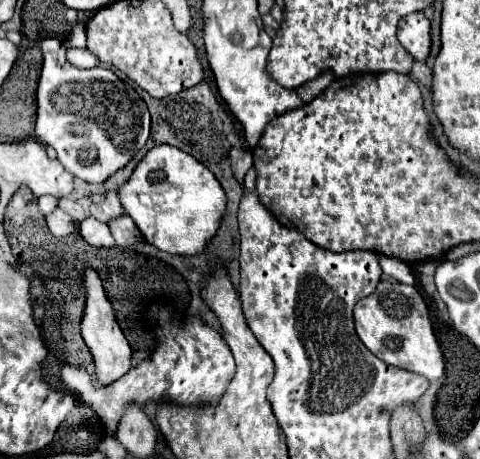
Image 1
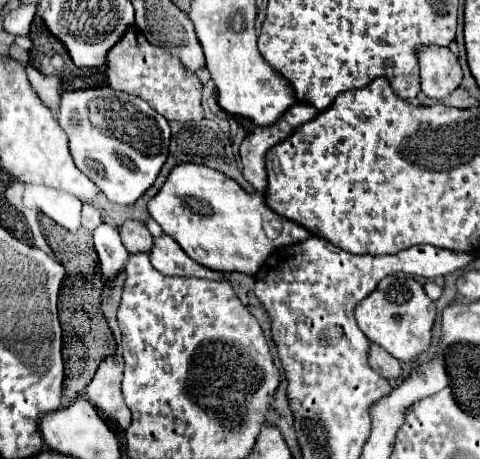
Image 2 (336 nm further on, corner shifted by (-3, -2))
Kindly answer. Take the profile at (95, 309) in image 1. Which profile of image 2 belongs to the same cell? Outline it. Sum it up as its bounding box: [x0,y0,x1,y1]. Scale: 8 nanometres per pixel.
[87,357,131,431]

